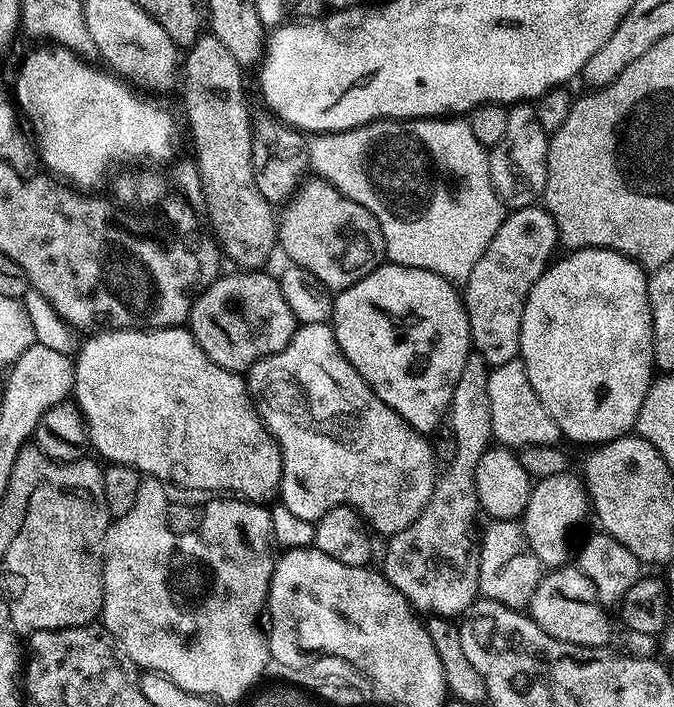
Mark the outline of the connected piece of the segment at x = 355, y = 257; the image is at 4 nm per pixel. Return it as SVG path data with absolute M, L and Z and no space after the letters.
M319 178L309 179L295 202L284 211L286 211L284 216L282 214L278 220L279 251L281 253L284 251L291 263L310 270L310 274L315 274L321 282L326 282L328 288L339 290L354 286L354 282L366 278L366 274L370 274L385 263L382 230L374 214L370 214L366 206L358 206L358 202L346 198L328 181Z

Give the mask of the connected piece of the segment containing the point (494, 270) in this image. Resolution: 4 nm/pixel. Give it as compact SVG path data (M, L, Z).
M517 208L505 215L498 234L486 246L486 254L470 270L470 278L462 285L464 309L470 322L473 349L488 365L505 364L519 357L522 310L534 282L553 263L555 248L558 248L556 223L548 209Z

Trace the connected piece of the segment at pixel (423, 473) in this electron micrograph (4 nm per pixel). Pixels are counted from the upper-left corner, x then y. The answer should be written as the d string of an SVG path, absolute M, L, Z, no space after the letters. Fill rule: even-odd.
M331 323L300 324L285 348L278 350L278 354L270 354L266 358L262 358L248 369L246 383L248 395L251 396L252 404L256 407L256 413L260 415L261 422L267 426L269 434L276 439L276 445L280 447L282 478L278 489L278 500L279 503L286 506L286 510L298 514L298 518L306 518L315 522L322 518L322 514L346 504L349 508L355 508L364 517L373 533L381 532L381 537L384 538L406 530L406 526L410 526L416 521L418 514L422 514L432 493L432 487L436 485L438 475L438 461L434 455L433 445L427 435L414 431L394 409L386 406L386 402L382 402L382 398L378 398L378 394L374 394L374 390L370 390L370 386L362 378L362 374L358 374L358 370L354 370L354 366L350 366L346 354L342 354L342 346L338 346L338 338L334 334Z

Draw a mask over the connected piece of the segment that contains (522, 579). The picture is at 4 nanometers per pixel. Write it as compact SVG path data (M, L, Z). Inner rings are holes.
M492 520L489 525L484 537L482 532L478 540L480 596L507 608L527 609L530 598L534 598L534 590L538 590L538 582L542 575L538 554L530 550L530 542L524 536L523 523L514 520Z

